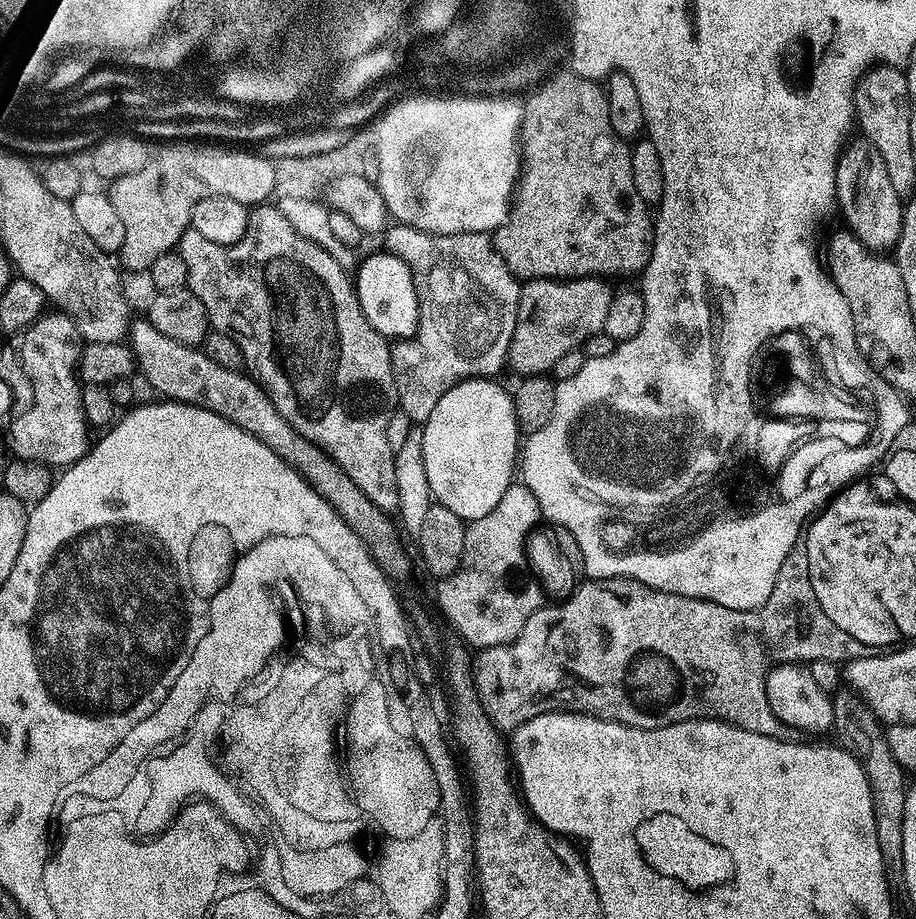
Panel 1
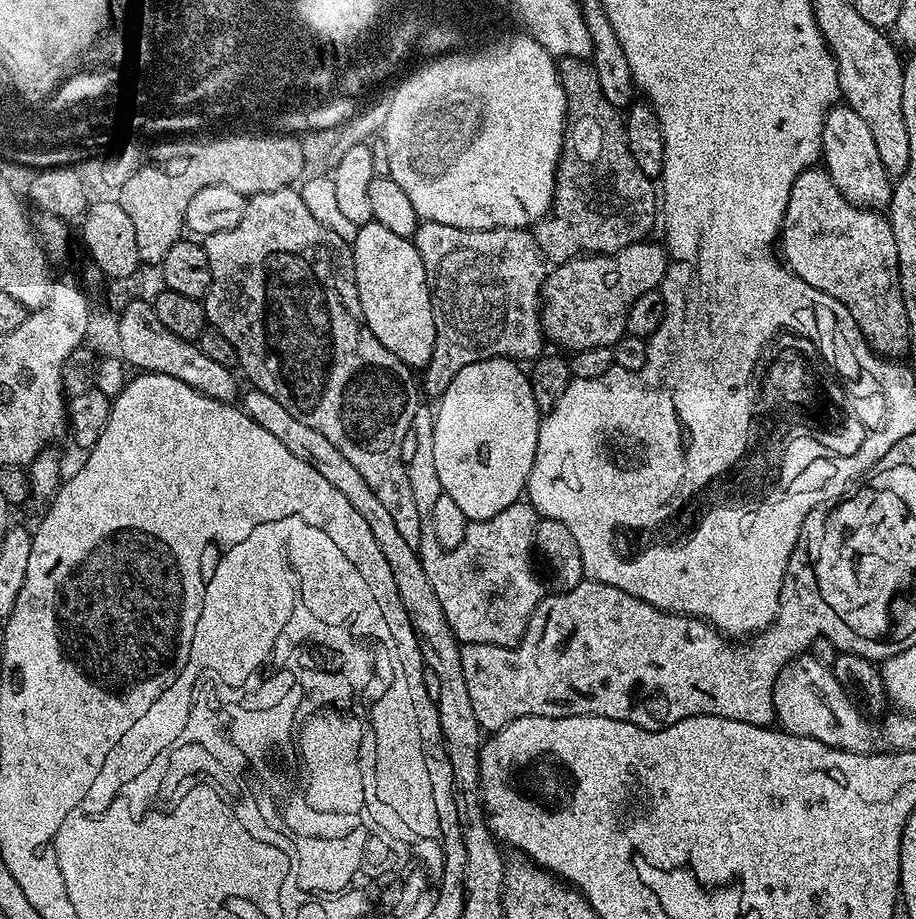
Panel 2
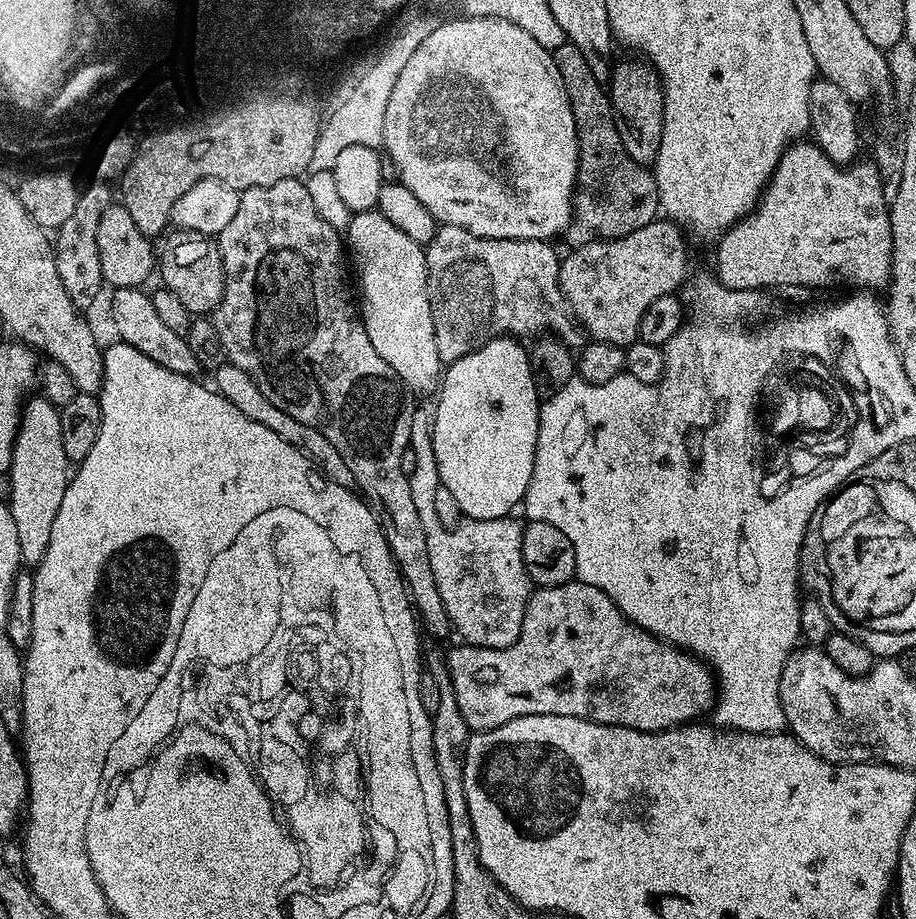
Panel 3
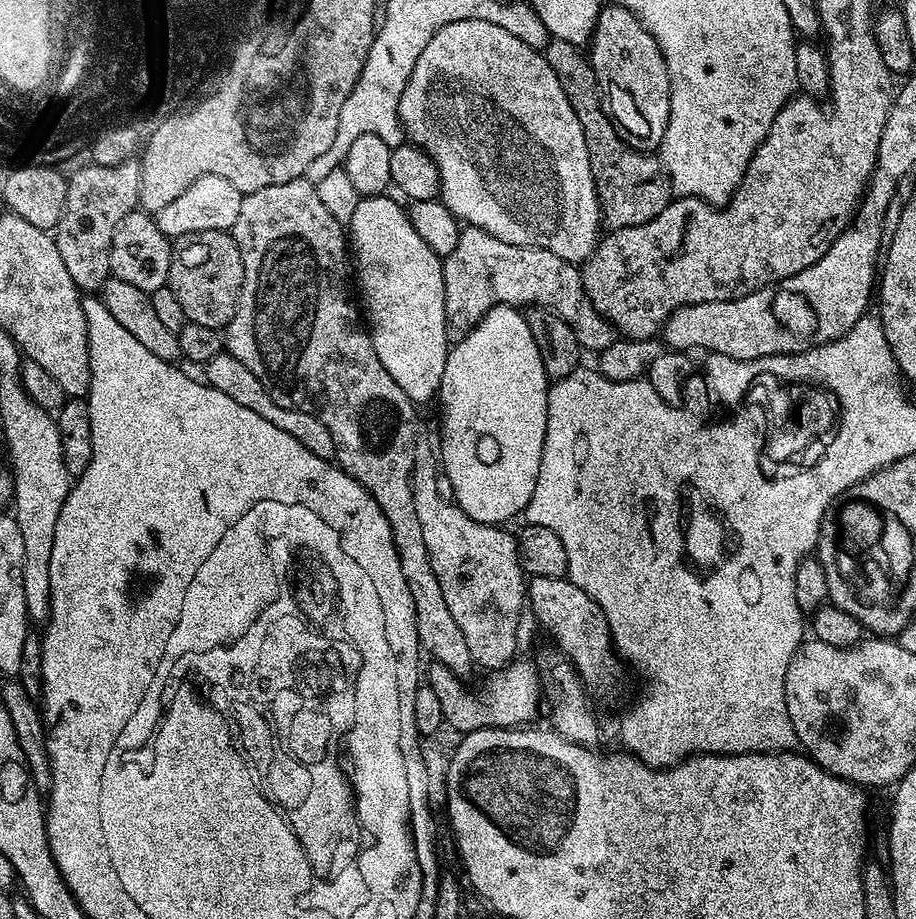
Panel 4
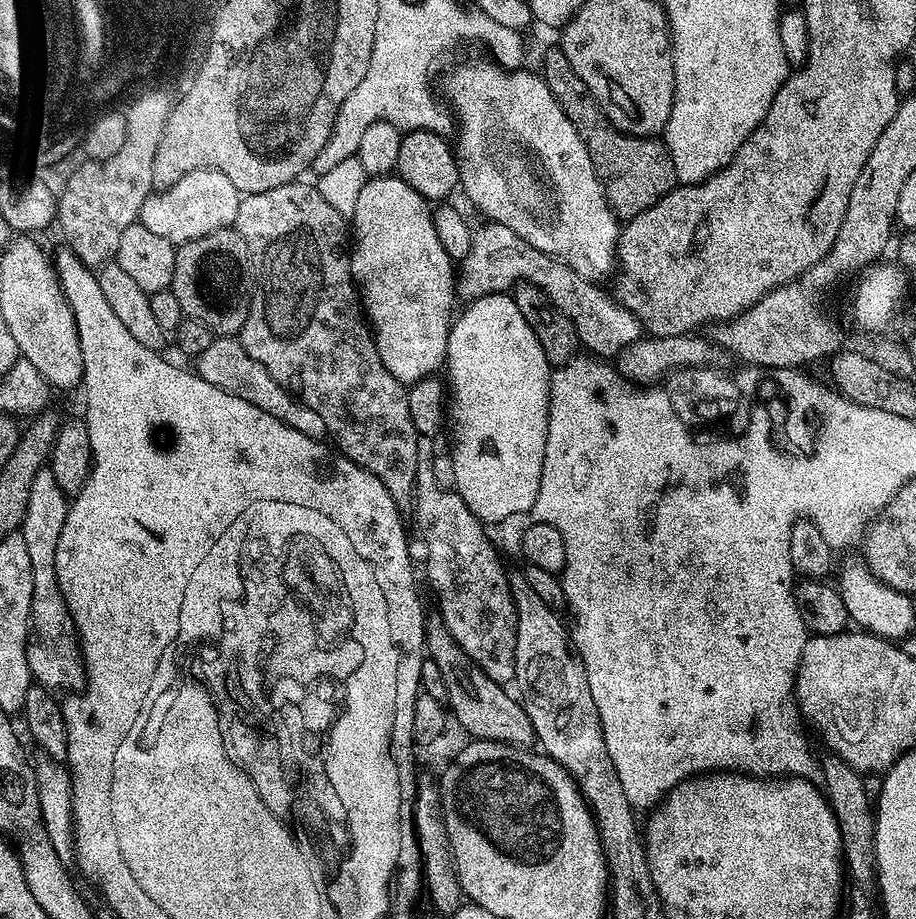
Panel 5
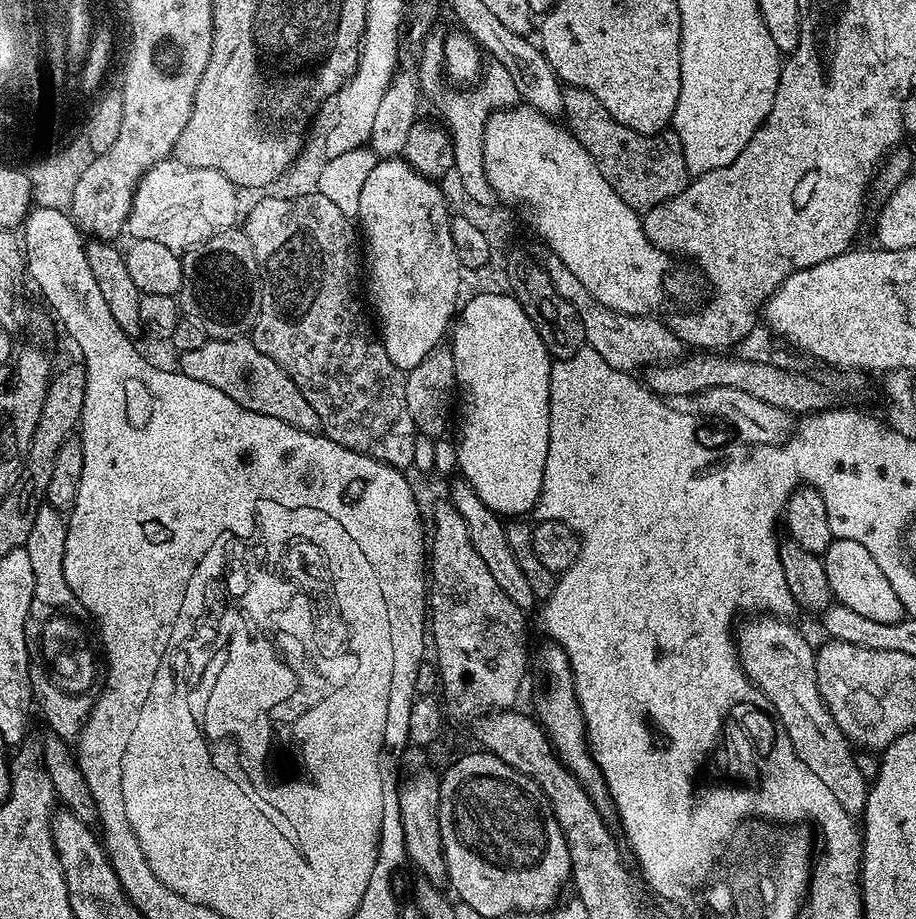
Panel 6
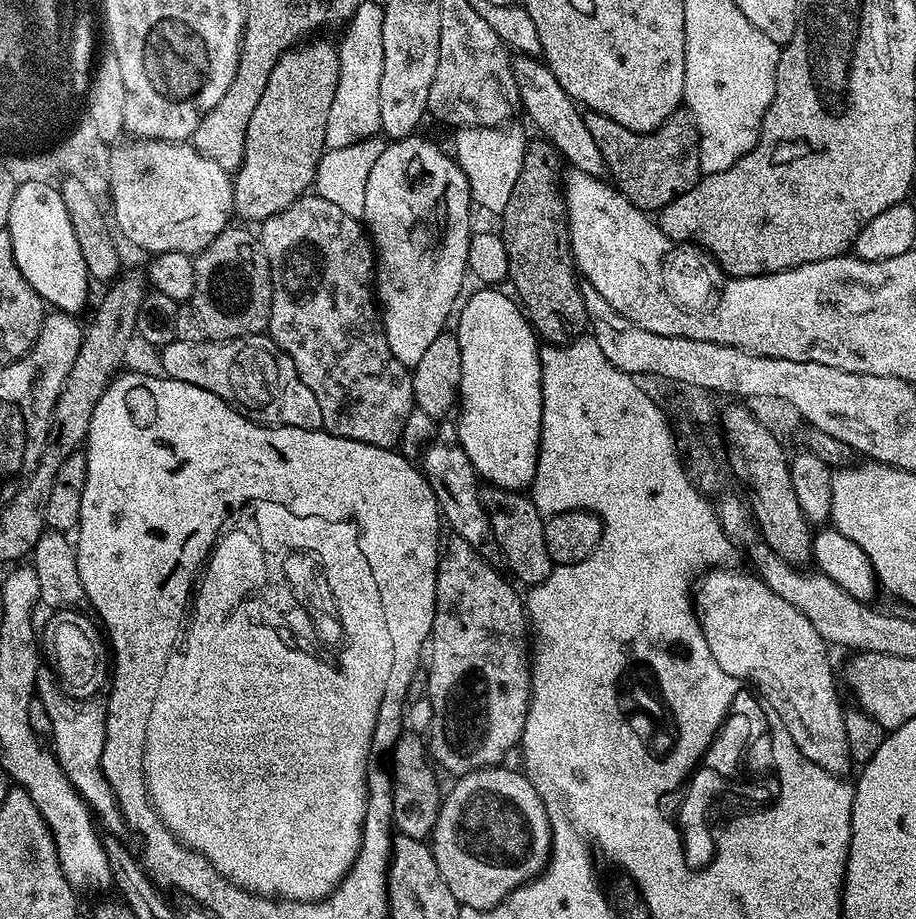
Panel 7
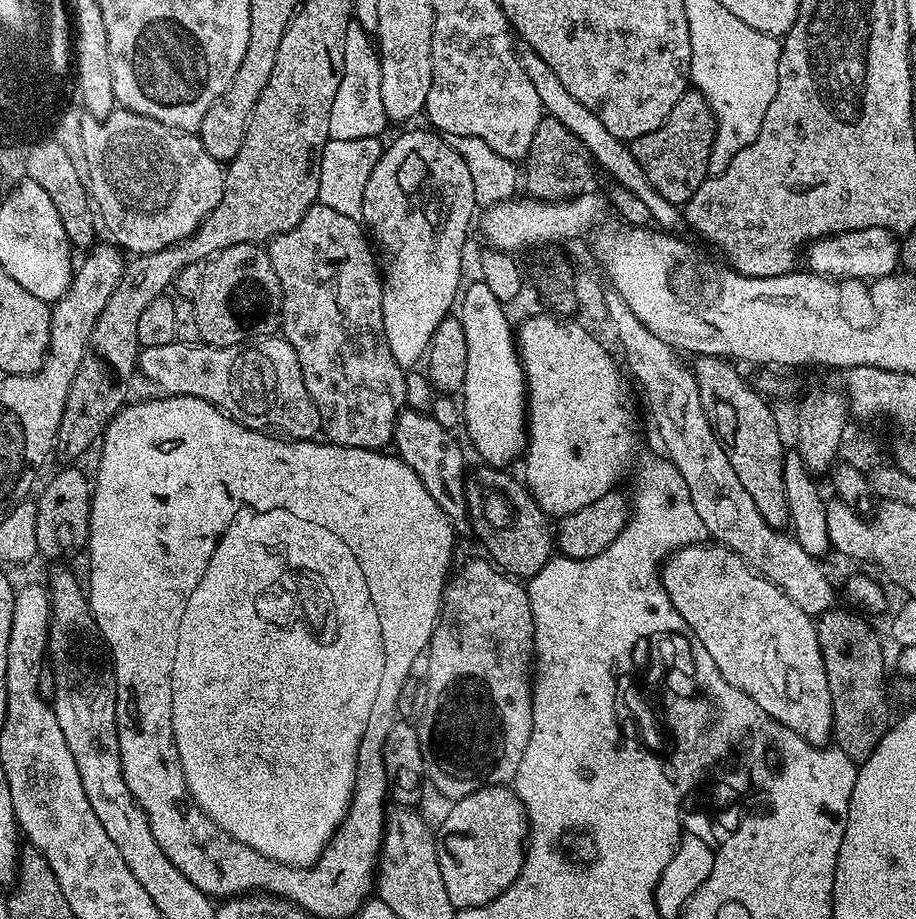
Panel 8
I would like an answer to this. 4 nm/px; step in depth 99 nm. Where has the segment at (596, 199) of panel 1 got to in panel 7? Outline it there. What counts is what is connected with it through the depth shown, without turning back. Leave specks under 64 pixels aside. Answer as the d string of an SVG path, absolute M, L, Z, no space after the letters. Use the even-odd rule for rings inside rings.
M588 110L583 113L586 122L586 130L590 130L590 138L598 144L598 150L604 159L607 175L612 175L611 183L616 192L625 196L635 208L641 208L644 212L652 214L666 207L675 196L681 196L689 192L701 178L700 170L700 135L696 132L696 123L692 121L687 111L678 110L670 119L657 128L654 132L631 132L626 126L618 126L610 118L602 114Z

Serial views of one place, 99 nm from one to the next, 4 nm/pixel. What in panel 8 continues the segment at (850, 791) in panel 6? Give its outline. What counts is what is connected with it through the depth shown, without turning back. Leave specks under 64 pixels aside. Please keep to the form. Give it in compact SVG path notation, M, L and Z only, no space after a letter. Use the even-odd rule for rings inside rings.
M719 542L690 544L673 552L662 565L662 583L676 616L694 630L696 643L730 687L745 692L761 713L771 716L781 729L789 728L793 737L813 746L833 739L830 687L813 617L794 606L778 586L753 572L737 552Z

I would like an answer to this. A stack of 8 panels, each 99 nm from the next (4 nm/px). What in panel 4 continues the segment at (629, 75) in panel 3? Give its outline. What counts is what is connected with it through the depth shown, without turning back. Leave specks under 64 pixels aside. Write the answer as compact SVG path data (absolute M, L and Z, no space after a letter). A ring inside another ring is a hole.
M612 2L600 9L586 55L596 75L596 85L600 87L600 99L604 101L608 117L616 125L616 133L639 152L655 153L664 139L670 118L670 74L662 50L658 50L658 42L654 42L634 13L620 3Z

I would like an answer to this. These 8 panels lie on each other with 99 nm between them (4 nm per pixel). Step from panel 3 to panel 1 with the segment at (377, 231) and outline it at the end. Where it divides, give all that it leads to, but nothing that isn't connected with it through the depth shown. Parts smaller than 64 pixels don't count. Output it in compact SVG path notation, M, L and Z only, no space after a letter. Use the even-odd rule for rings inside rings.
M381 250L366 257L358 268L359 264L354 272L356 297L370 326L374 326L374 330L392 342L415 337L420 326L420 295L416 293L412 271L406 262L393 252Z

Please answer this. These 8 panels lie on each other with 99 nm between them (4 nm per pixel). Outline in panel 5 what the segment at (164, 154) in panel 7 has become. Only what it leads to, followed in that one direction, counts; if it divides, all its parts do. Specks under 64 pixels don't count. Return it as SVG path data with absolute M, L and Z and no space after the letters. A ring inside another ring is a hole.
M199 168L178 178L178 182L170 187L153 191L152 195L147 196L138 222L146 226L146 230L179 246L223 228L233 227L241 199L242 193L236 189L234 182L230 182L230 178L226 178L226 174L213 168Z

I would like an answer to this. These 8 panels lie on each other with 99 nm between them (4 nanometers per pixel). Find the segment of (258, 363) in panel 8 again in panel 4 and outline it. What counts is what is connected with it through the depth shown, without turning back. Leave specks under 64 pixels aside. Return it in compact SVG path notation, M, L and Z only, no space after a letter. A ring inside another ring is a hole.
M222 350L217 356L210 358L206 371L208 371L207 383L211 384L213 388L222 390L222 394L230 394L230 398L234 398L234 402L239 402L240 405L247 406L249 410L254 410L254 414L262 414L262 418L266 422L274 422L274 426L278 426L278 430L286 430L286 434L298 438L298 442L302 442L302 446L306 446L306 450L310 450L310 454L318 454L318 458L323 460L332 460L335 457L334 438L330 434L330 430L326 430L326 426L322 426L322 422L317 416L312 416L309 412L300 412L296 408L278 406L278 402L274 402L270 398L266 386L262 386L262 382L258 382L258 378L254 378L254 374L250 374L250 370L246 370L246 366L242 366L242 362L238 362L238 358L231 356L227 350Z

